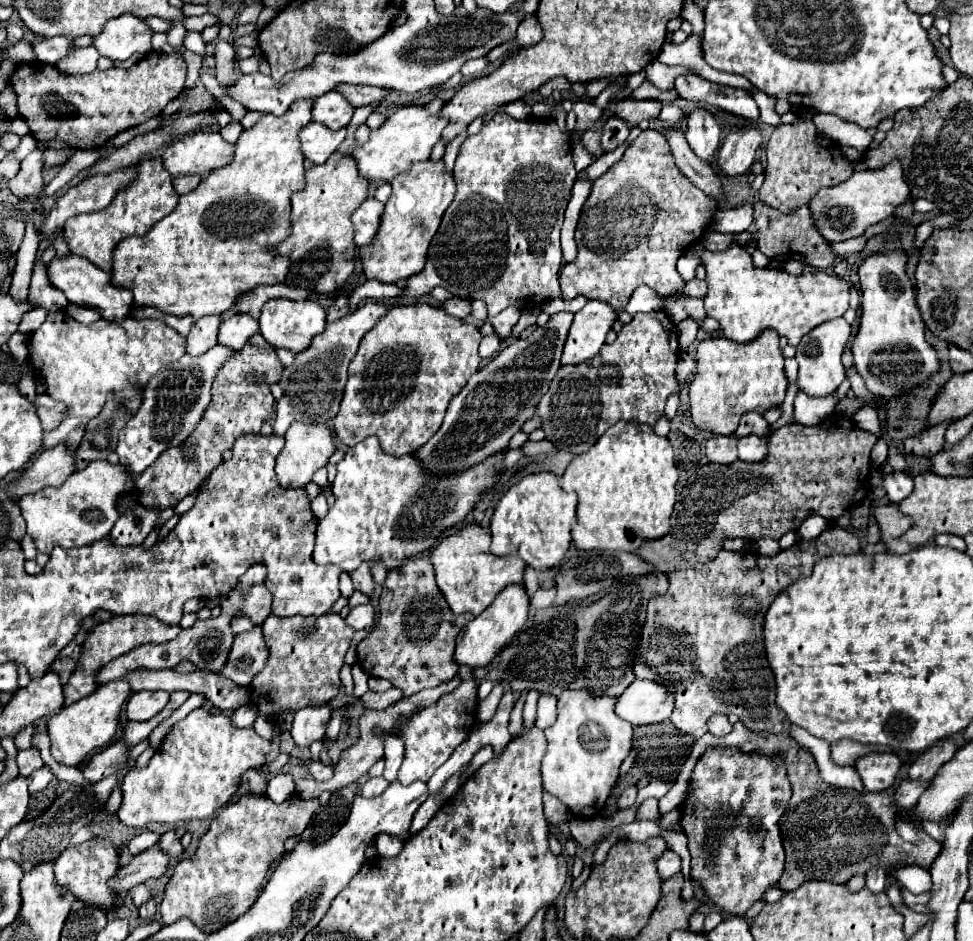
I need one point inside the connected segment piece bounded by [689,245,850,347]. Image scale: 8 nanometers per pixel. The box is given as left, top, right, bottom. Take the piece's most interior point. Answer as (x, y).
(746, 301)

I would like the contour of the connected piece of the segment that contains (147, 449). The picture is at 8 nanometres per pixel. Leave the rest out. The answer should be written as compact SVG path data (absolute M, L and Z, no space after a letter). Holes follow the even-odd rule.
M216 345L200 357L184 355L178 361L170 363L168 367L160 369L148 381L148 385L144 389L142 407L126 423L128 427L124 427L120 431L118 447L116 447L116 453L120 457L120 465L128 467L128 471L132 471L132 475L138 475L138 473L146 471L156 461L156 457L160 457L166 449L178 447L180 443L184 443L186 437L192 435L192 431L196 429L196 425L204 417L204 411L206 411L206 407L210 403L210 397L212 397L210 389L212 389L212 383L214 383L214 377L218 373L218 369L234 353L236 351L230 349L230 347ZM134 433L140 435L140 441L136 445L128 445L126 435L134 435Z

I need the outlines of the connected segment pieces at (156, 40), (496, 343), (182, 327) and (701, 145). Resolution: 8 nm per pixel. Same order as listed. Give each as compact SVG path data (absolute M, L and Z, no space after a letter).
M154 32L152 39L151 39L151 43L152 43L153 50L157 51L157 52L164 52L167 54L172 54L172 53L183 54L185 51L184 46L181 46L179 48L175 48L175 47L171 46L167 42L166 33Z
M496 333L484 335L482 343L480 343L480 355L482 355L482 359L492 359L498 351L500 351L500 337Z
M162 313L162 315L160 315L160 319L164 319L172 329L176 329L176 331L178 331L178 333L182 333L182 335L188 335L190 325L192 325L192 319L188 319L188 317L178 319L178 317L168 315L168 313Z
M696 109L694 113L688 115L686 139L692 147L692 151L702 161L706 161L710 165L716 161L716 151L720 147L720 127L708 111Z

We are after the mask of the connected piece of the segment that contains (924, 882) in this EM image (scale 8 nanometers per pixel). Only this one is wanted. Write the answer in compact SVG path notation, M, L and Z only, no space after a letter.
M904 865L904 867L894 867L894 877L910 889L912 893L924 893L932 887L932 877L926 867L920 865Z

